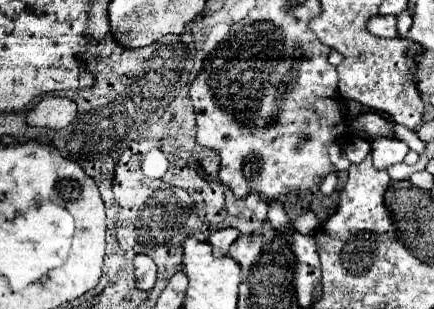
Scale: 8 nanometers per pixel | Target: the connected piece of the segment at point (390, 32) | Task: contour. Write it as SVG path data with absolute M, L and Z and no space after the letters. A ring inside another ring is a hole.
M374 16L368 20L368 32L380 38L394 38L396 36L396 18L392 16Z

